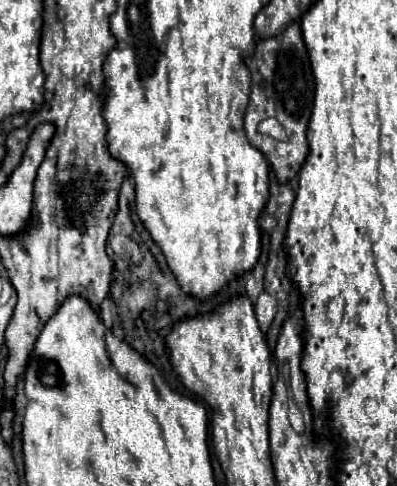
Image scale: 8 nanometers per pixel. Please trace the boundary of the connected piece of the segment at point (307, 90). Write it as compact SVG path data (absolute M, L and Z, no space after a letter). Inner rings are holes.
M293 22L279 36L269 40L259 40L253 56L247 58L247 68L251 72L251 96L245 112L245 134L249 142L267 156L277 176L277 182L289 184L297 176L301 164L309 154L309 144L305 134L313 110L313 92L315 92L311 64L299 24ZM263 118L277 118L279 124L285 128L287 140L279 142L273 138L263 138L257 132L257 126Z

